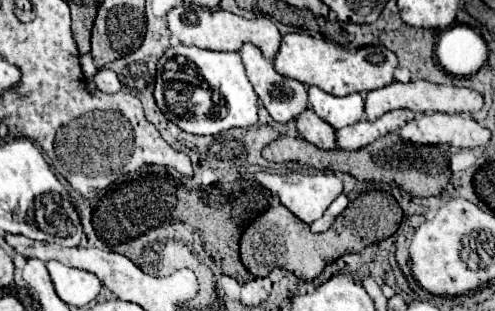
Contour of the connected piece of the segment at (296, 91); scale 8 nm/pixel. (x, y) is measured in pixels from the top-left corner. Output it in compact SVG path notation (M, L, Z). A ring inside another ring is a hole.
M244 44L242 50L240 50L240 56L244 60L246 74L248 74L248 80L252 82L252 86L254 86L254 92L264 102L264 108L270 112L270 116L276 122L282 122L284 124L284 122L296 118L300 112L304 112L308 108L308 92L306 92L306 86L302 82L298 82L298 80L292 80L292 78L286 78L286 76L278 74L274 70L272 62L266 60L262 56L262 52L254 44Z

